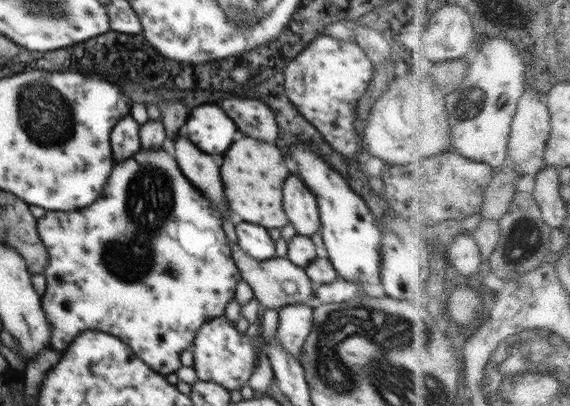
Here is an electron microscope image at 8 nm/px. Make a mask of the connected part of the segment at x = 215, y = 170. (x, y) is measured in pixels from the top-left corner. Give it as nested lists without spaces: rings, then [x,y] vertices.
[[[177,136],[174,139],[173,154],[181,172],[196,189],[202,190],[214,202],[217,210],[223,210],[223,184],[219,178],[219,166],[215,164],[213,156],[199,150],[187,136]]]

